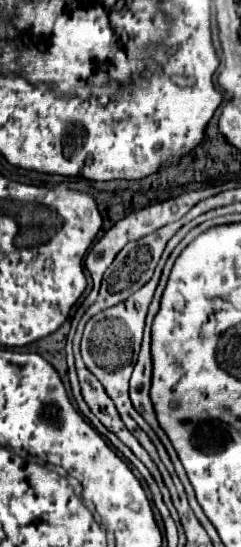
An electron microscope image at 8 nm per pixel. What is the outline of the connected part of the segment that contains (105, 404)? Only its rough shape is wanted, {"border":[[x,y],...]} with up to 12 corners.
{"border":[[76,352],[84,402],[152,472],[164,488],[156,464],[120,420],[102,384]]}

